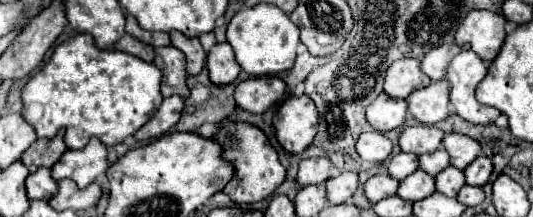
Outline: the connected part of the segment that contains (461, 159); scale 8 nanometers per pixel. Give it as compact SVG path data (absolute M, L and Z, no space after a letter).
M446 134L442 146L450 154L450 164L460 170L464 170L472 160L476 160L482 154L480 144L464 134Z

